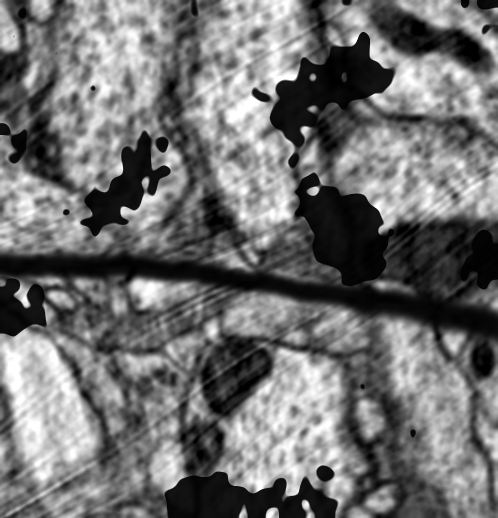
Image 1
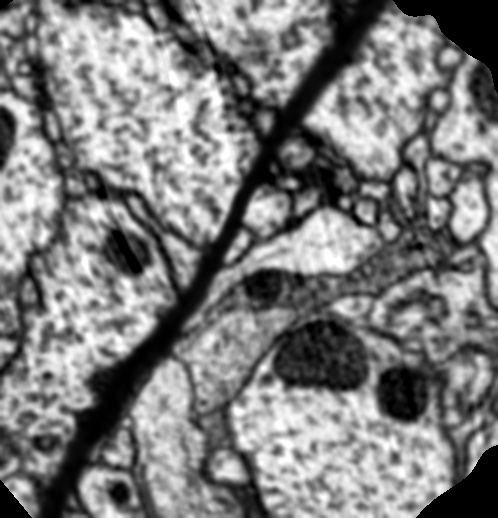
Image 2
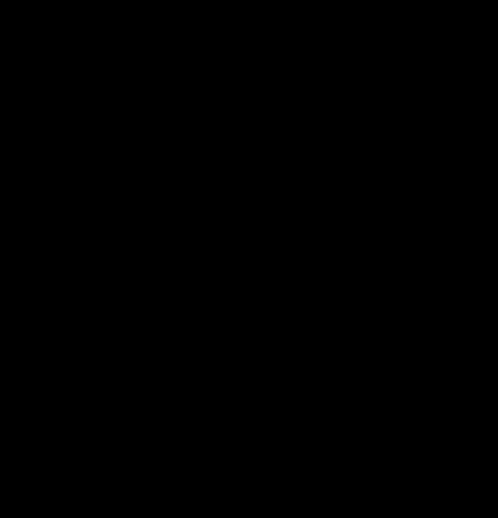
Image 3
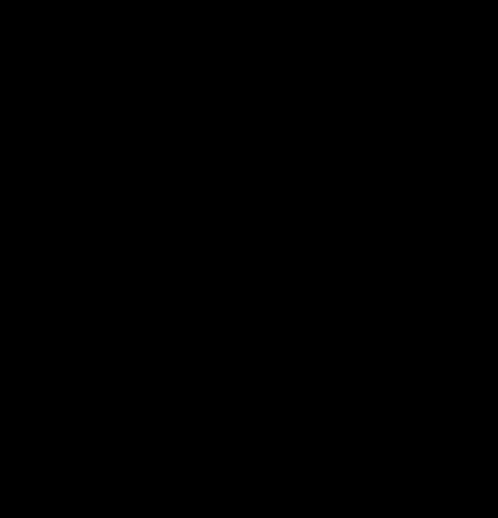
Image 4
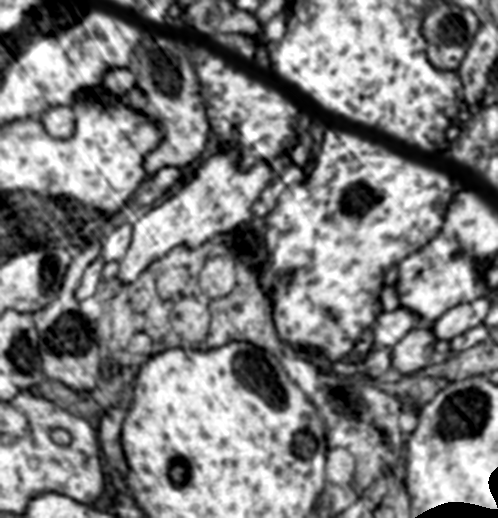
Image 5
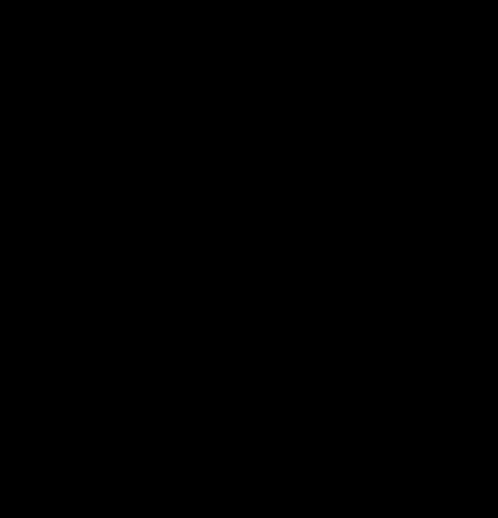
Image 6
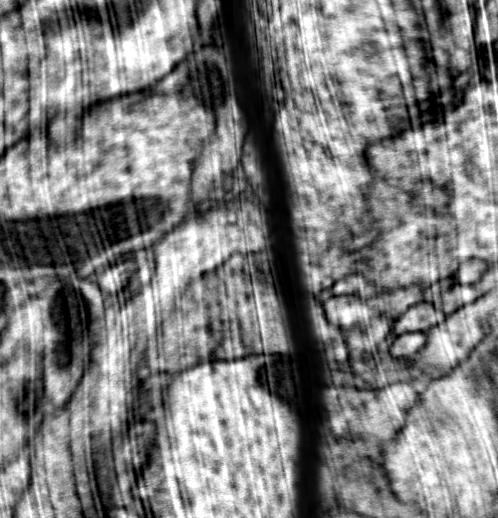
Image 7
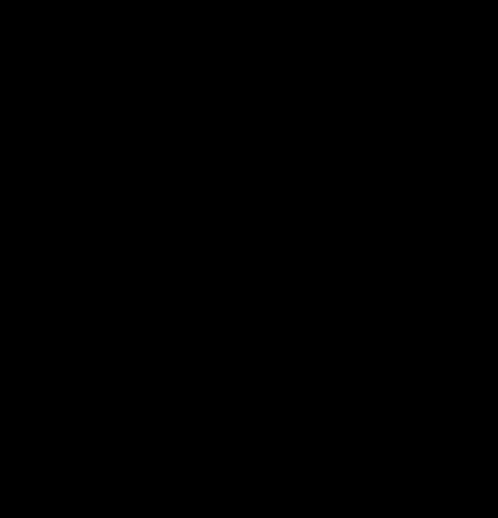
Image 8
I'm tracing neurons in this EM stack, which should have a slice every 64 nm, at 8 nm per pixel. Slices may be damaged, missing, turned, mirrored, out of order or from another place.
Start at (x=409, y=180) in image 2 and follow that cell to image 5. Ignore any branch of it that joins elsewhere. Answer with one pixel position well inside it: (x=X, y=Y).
(x=414, y=353)

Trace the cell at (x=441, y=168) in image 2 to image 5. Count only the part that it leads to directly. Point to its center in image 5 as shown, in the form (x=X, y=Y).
(x=449, y=325)

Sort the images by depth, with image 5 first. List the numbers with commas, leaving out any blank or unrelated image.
5, 7, 1, 2

